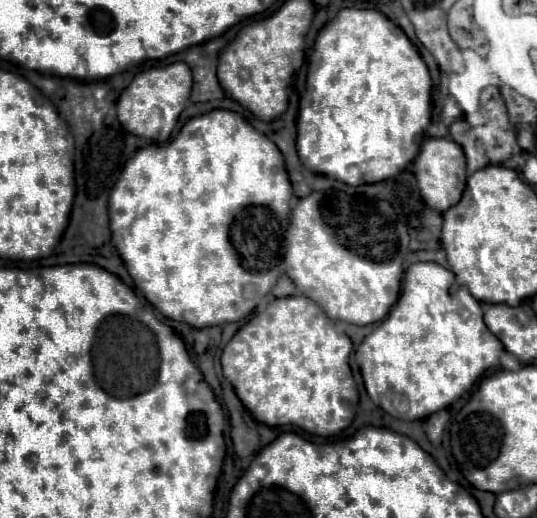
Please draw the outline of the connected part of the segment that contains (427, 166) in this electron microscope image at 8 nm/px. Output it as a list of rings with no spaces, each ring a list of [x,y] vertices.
[[[429,138],[423,142],[419,156],[415,158],[413,172],[417,178],[419,192],[425,200],[425,204],[437,212],[445,212],[447,208],[455,206],[461,200],[461,194],[465,190],[465,156],[459,144],[455,144],[451,138]]]

